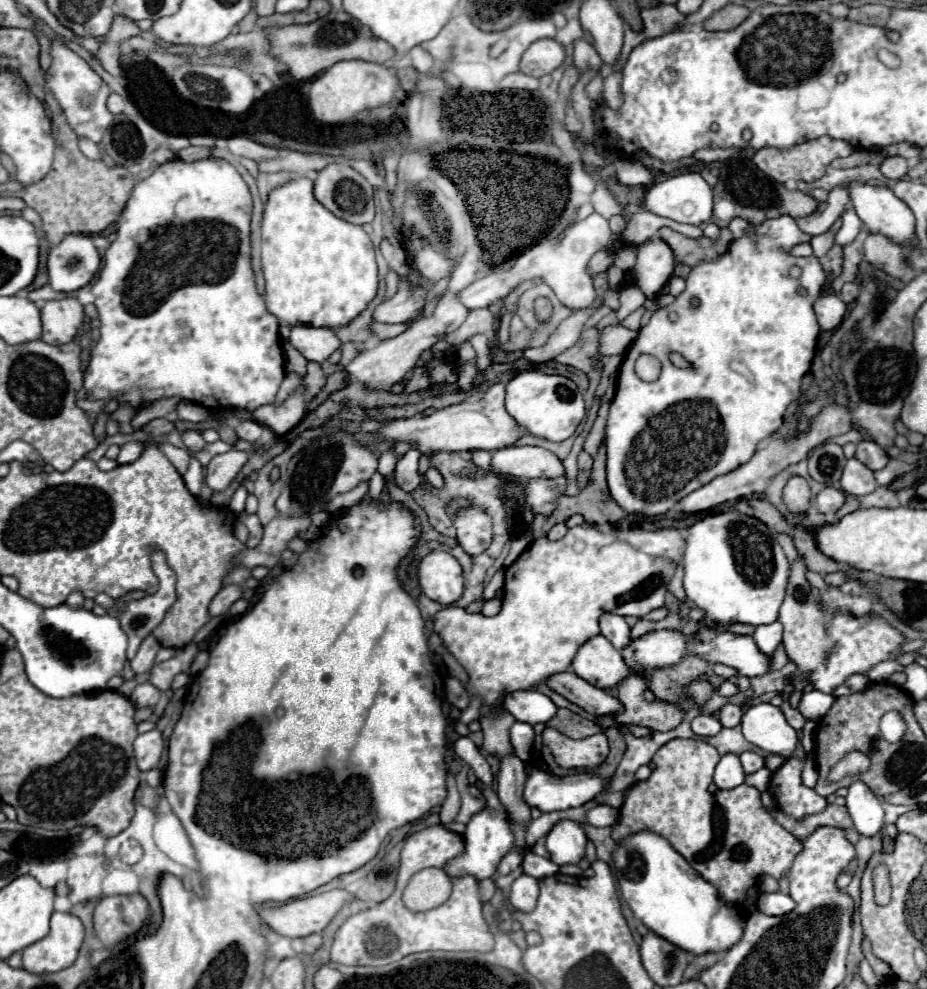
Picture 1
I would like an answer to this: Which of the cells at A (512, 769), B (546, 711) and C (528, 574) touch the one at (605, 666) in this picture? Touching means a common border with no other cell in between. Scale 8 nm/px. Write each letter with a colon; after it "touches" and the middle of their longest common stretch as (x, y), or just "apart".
A: apart
B: apart
C: touches (579, 648)

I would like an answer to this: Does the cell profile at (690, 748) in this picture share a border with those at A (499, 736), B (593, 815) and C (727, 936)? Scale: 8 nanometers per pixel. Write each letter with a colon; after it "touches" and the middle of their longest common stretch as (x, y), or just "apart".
A: apart
B: touches (617, 819)
C: touches (687, 862)

